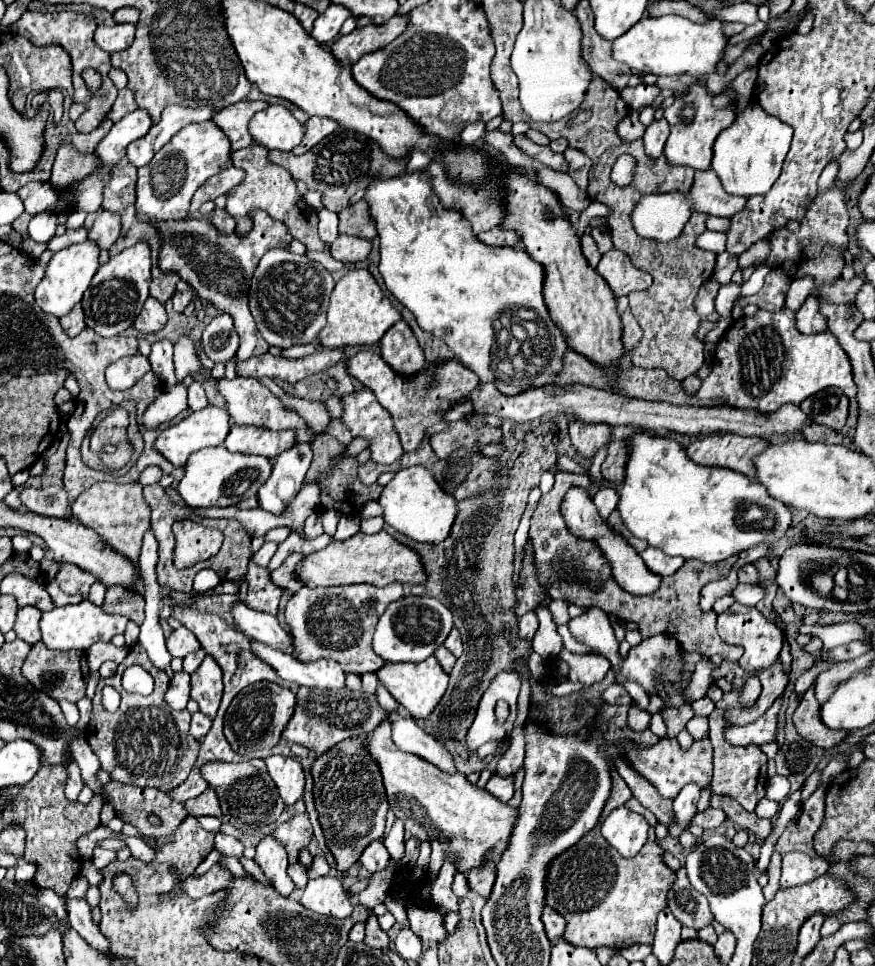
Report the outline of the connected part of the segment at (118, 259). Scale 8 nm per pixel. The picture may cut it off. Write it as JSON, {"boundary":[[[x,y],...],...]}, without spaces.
{"boundary":[[[140,241],[130,249],[124,249],[122,253],[110,257],[108,263],[100,265],[100,269],[92,279],[90,289],[86,289],[82,297],[86,325],[96,329],[96,333],[102,337],[120,335],[122,331],[126,331],[140,315],[142,305],[148,299],[150,281],[152,281],[152,257],[150,245],[146,241]]]}

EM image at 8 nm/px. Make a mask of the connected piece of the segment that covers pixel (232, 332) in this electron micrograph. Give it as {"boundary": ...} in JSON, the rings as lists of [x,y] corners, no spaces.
{"boundary":[[[222,313],[212,319],[212,323],[202,333],[202,345],[204,345],[206,355],[212,361],[226,363],[232,357],[236,357],[238,333],[236,333],[234,321],[232,321],[232,317],[228,317],[228,313]]]}

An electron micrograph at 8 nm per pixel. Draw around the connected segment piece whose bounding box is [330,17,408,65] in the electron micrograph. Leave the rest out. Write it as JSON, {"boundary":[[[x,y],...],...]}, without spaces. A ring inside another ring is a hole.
{"boundary":[[[392,17],[384,25],[358,27],[350,35],[344,35],[336,43],[332,43],[330,51],[344,65],[354,65],[364,53],[382,49],[390,41],[394,41],[400,33],[404,33],[406,25],[408,25],[408,17]]]}

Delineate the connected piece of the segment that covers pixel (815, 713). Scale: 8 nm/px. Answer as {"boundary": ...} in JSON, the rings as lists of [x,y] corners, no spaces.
{"boundary":[[[814,684],[804,693],[800,707],[794,713],[794,725],[806,741],[810,741],[810,743],[814,743],[816,747],[822,747],[822,749],[834,747],[844,739],[844,731],[828,729],[820,721],[820,703],[814,697]]]}

